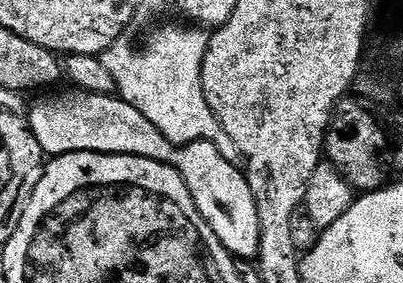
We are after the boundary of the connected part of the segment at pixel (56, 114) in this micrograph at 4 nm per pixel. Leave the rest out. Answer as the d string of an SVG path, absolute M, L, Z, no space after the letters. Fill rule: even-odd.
M76 91L72 92L73 94L61 94L59 96L51 96L55 94L49 94L49 96L41 101L39 101L34 107L30 107L27 117L30 122L30 128L33 130L33 134L37 137L37 142L40 143L41 148L44 152L44 155L50 157L64 156L65 153L73 152L95 152L95 153L109 153L115 156L135 156L135 157L145 157L149 158L151 161L160 161L162 164L168 164L171 168L177 169L181 174L182 178L185 181L186 185L189 186L190 196L193 198L194 205L197 206L198 212L205 218L207 225L213 230L215 237L221 242L224 249L228 251L230 255L235 255L239 258L251 258L254 259L259 253L260 246L260 218L257 217L257 208L256 200L253 198L252 188L248 184L246 178L246 173L239 167L239 169L233 164L234 161L231 161L228 157L223 156L217 146L214 146L208 140L198 140L197 142L187 143L178 145L175 143L169 142L167 138L156 126L153 125L153 122L149 118L145 118L143 114L136 107L131 106L126 103L124 100L120 100L117 96L101 96L93 95L91 93Z

